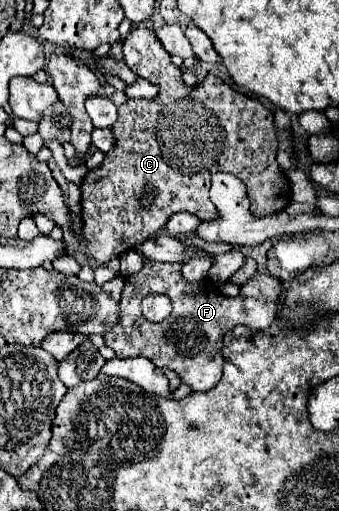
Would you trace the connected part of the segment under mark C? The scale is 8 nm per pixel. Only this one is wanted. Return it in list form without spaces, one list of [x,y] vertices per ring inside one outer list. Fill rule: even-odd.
[[[137,27],[127,35],[127,39],[123,41],[123,59],[135,75],[157,85],[159,93],[151,101],[129,99],[118,108],[117,121],[109,127],[115,137],[113,151],[105,155],[103,163],[97,169],[89,171],[83,177],[81,235],[87,243],[85,257],[89,261],[109,263],[113,257],[119,257],[121,253],[133,249],[135,243],[143,243],[143,239],[155,235],[173,213],[187,211],[197,215],[199,219],[215,219],[219,213],[209,201],[209,177],[217,171],[231,173],[245,183],[253,217],[267,217],[285,209],[285,205],[291,201],[291,189],[287,175],[279,169],[275,161],[277,133],[273,125],[273,111],[263,107],[257,99],[237,93],[219,77],[213,77],[211,74],[205,77],[205,85],[193,89],[187,87],[181,79],[181,69],[171,63],[171,55],[163,47],[159,47],[159,39],[155,39],[155,33],[147,27]],[[145,187],[153,187],[157,191],[157,199],[149,209],[139,203],[141,191]]]

